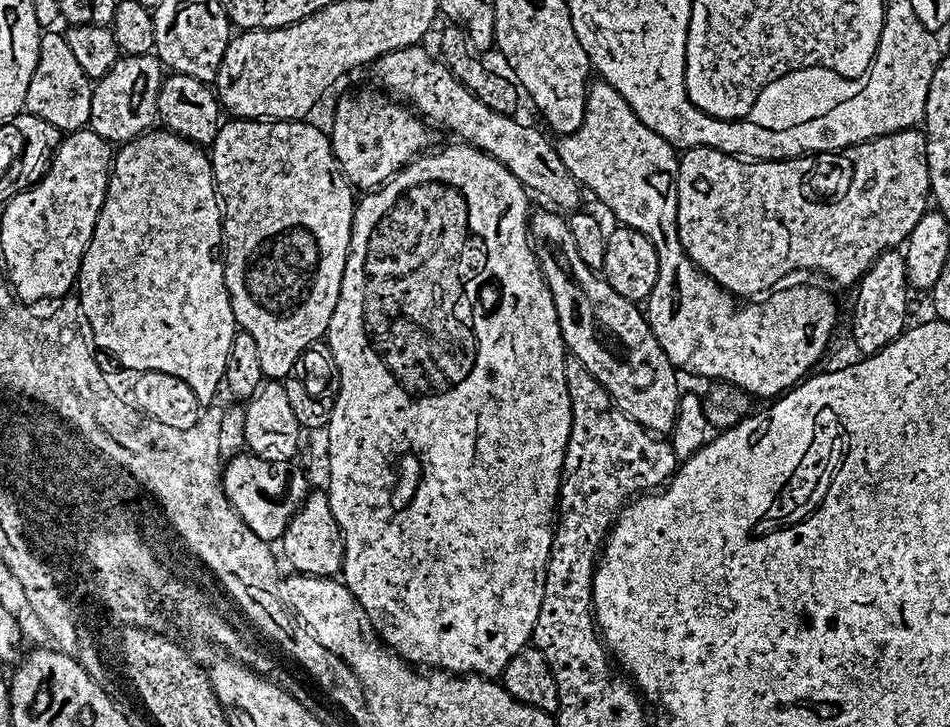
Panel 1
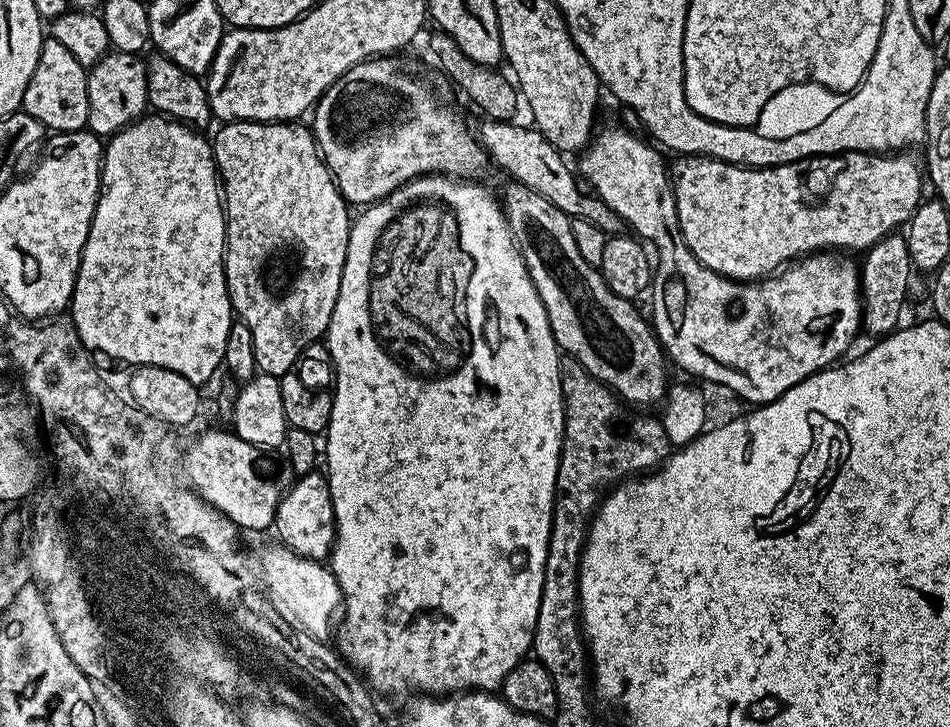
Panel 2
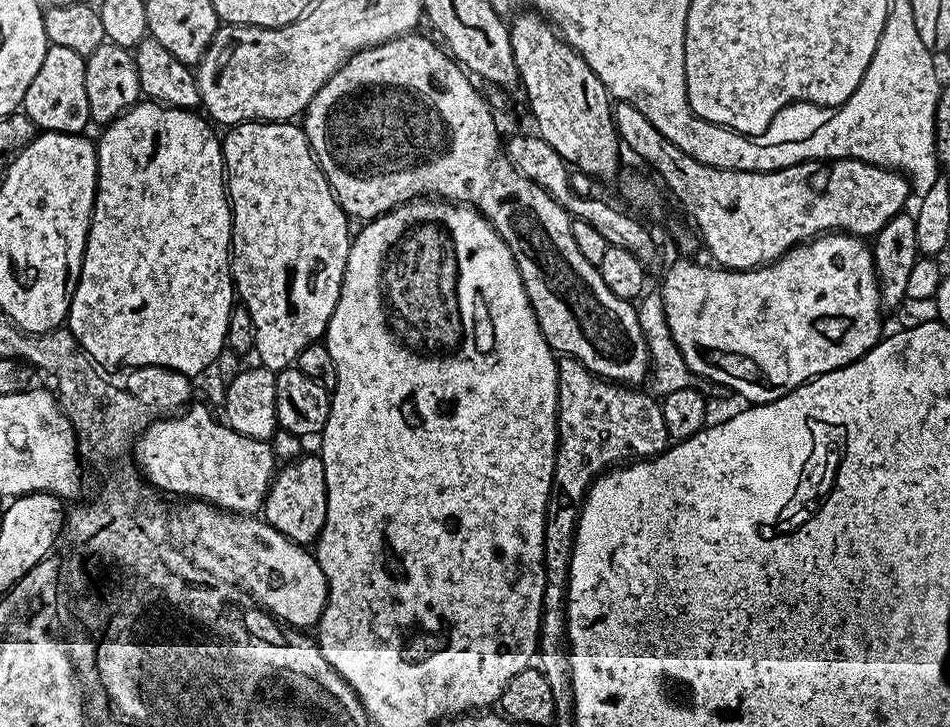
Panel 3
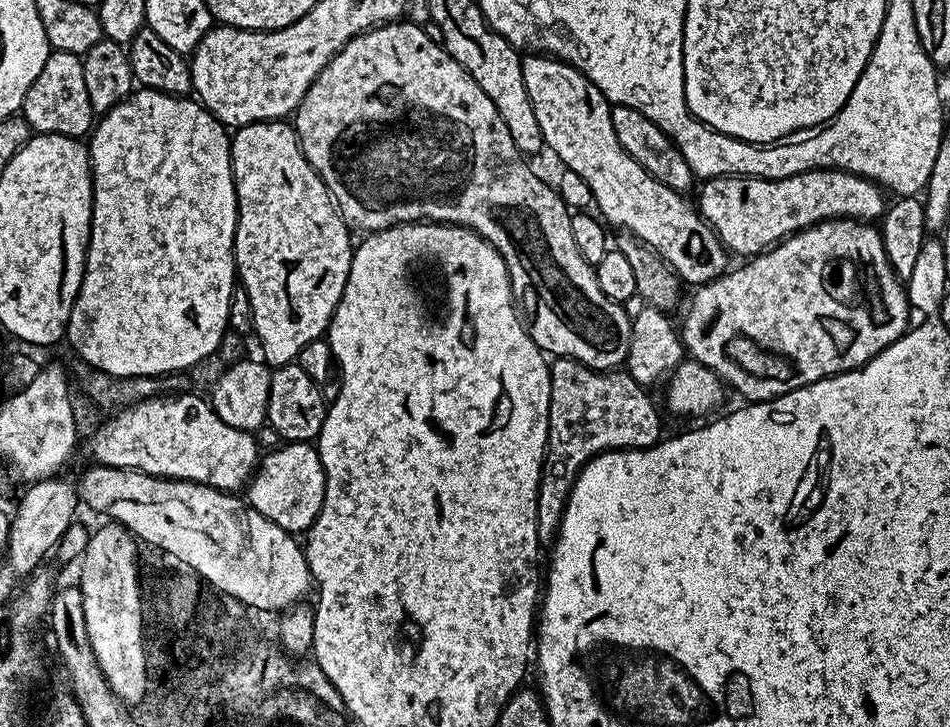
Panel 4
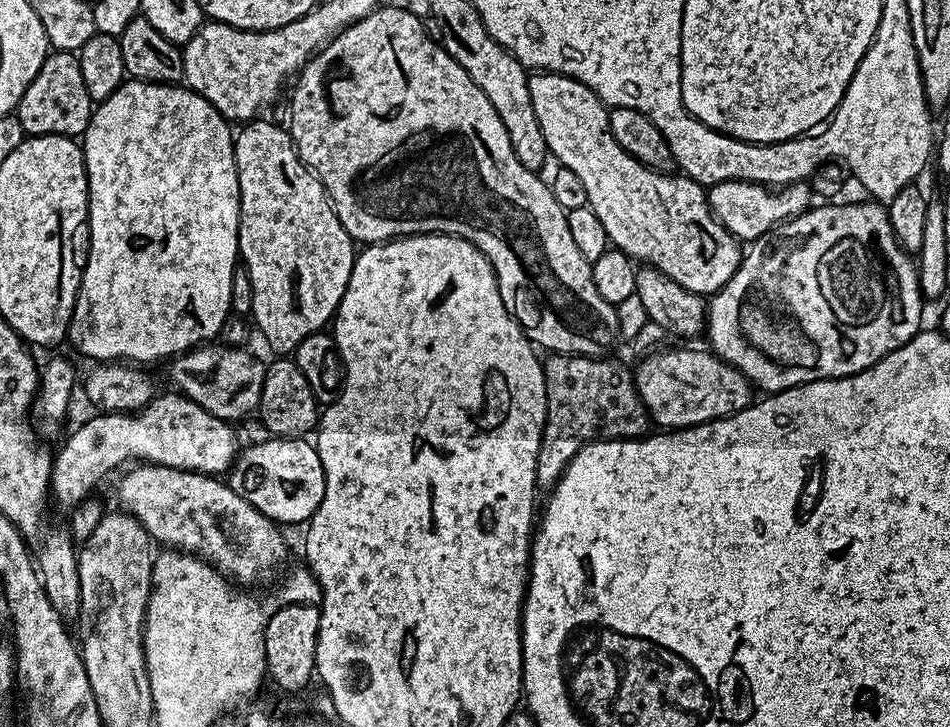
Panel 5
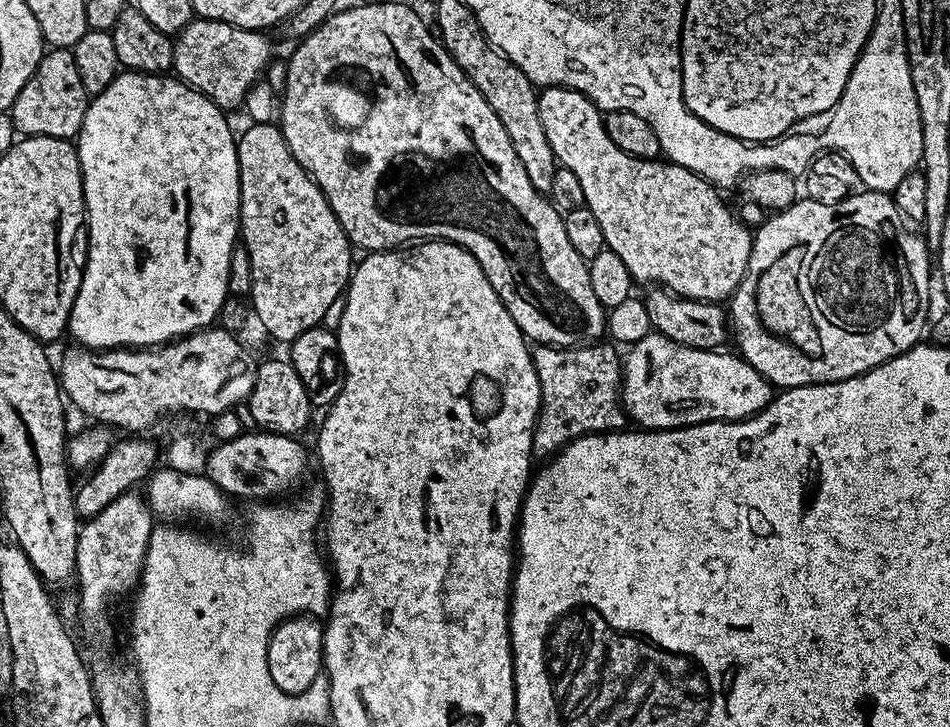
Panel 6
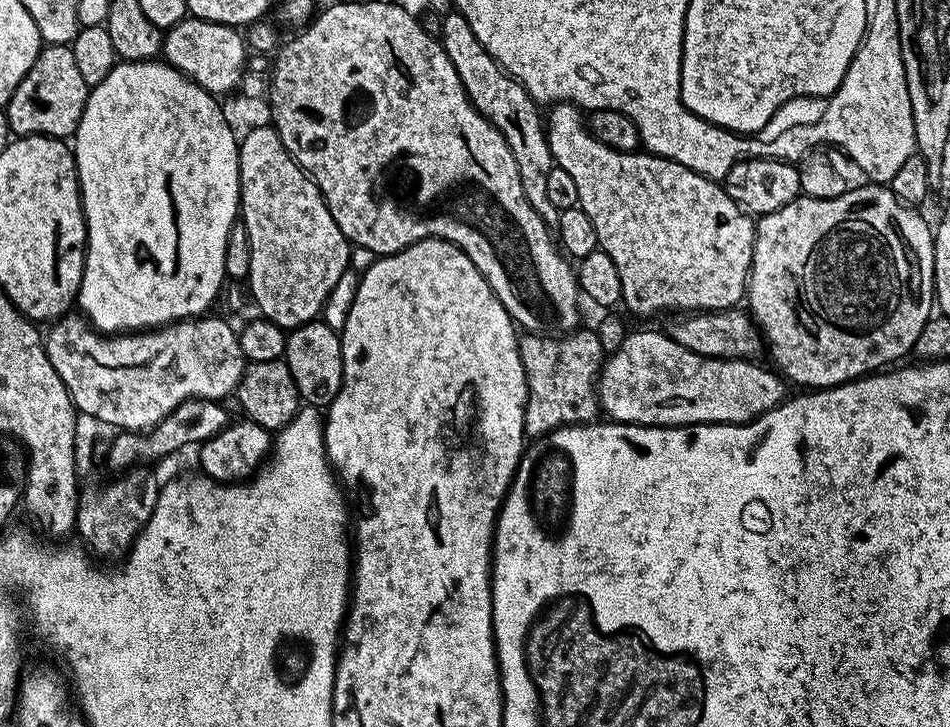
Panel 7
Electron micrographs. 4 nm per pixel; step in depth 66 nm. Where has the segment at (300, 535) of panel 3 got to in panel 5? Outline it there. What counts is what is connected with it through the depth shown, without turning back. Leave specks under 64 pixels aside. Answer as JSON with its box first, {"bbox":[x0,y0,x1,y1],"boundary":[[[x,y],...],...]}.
{"bbox":[226,438,326,525],"boundary":[[[304,438],[264,439],[268,440],[260,440],[249,448],[241,447],[237,451],[226,473],[226,483],[232,487],[234,494],[246,498],[254,510],[277,525],[303,525],[311,520],[314,510],[318,510],[326,490],[326,478],[315,443]]]}

